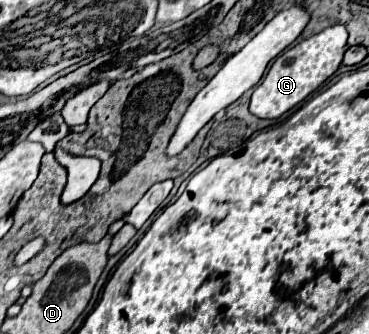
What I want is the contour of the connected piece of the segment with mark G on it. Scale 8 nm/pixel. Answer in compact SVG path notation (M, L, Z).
M342 24L330 26L322 30L320 34L314 34L300 44L284 50L274 64L270 66L268 74L256 84L250 100L250 112L258 118L276 120L294 106L298 106L302 100L306 100L312 92L316 92L340 66L342 56L346 52L346 38L348 32Z

